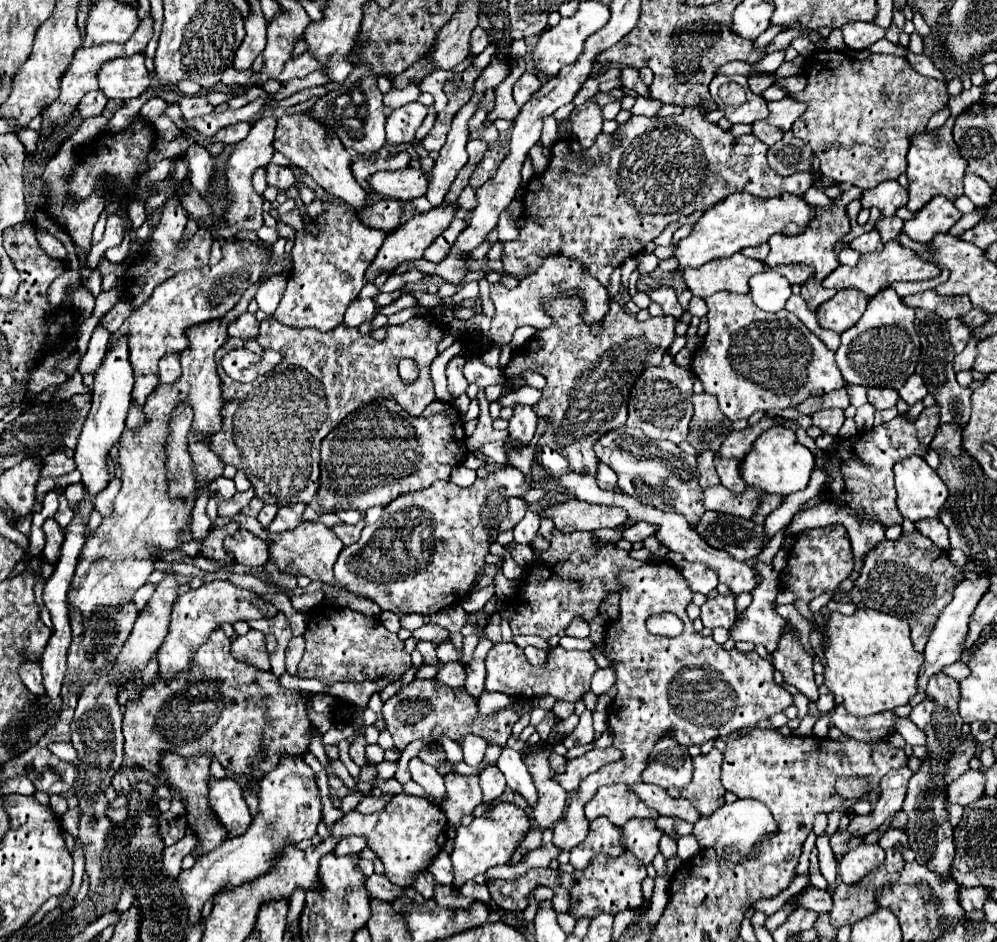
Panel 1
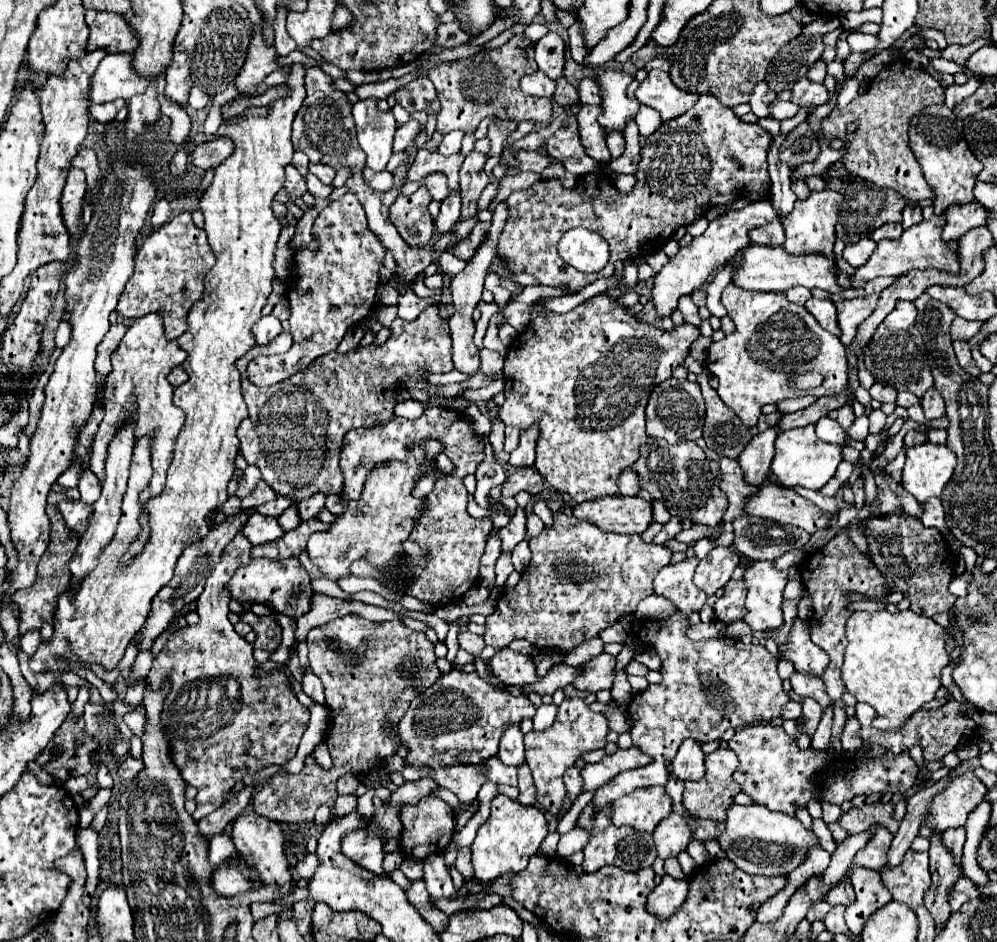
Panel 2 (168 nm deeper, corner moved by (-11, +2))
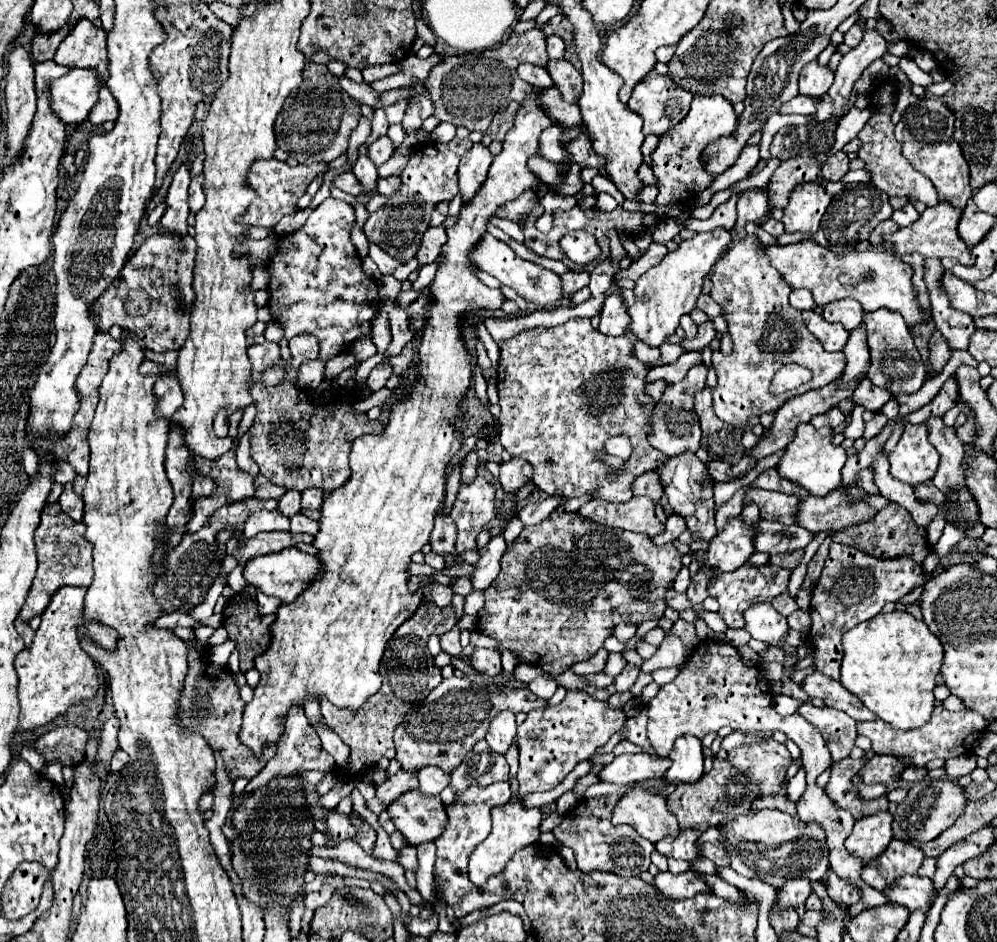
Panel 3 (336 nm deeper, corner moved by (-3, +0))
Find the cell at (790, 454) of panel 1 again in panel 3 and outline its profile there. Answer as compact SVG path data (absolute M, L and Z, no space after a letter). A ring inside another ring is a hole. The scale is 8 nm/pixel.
M799 424L795 430L795 438L787 444L779 464L777 472L781 478L787 478L791 482L797 482L805 490L809 490L813 496L827 496L835 488L841 486L841 468L847 462L847 454L841 446L831 444L831 428L815 428L811 424Z

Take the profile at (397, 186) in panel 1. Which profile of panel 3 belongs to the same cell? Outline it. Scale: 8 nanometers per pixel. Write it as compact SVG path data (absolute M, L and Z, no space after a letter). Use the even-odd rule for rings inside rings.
M345 172L345 174L339 174L335 180L333 180L333 186L341 188L343 192L351 194L351 196L359 196L363 192L363 186L359 184L359 180L355 180L355 174L353 172Z

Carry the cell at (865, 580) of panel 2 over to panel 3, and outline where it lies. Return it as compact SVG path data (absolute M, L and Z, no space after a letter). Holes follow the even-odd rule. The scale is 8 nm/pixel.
M833 542L819 582L815 584L809 610L813 622L807 634L807 642L815 648L813 664L819 668L819 672L827 674L833 680L839 680L839 666L843 658L841 636L853 626L879 614L887 602L897 602L915 586L925 584L925 580L927 576L923 574L921 566L917 566L911 558L877 560L865 552L859 552L857 548Z

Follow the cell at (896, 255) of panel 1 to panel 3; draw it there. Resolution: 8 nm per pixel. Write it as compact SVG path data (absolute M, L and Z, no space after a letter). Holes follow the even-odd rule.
M941 202L933 208L927 208L921 218L917 222L913 222L911 226L907 228L899 228L897 232L893 232L891 236L887 236L887 244L889 244L889 250L901 258L905 254L911 254L911 252L919 252L923 254L925 258L955 258L959 260L961 264L965 266L971 266L973 260L971 260L971 252L967 248L967 244L959 238L957 234L957 222L961 218L961 210L955 210L949 202Z

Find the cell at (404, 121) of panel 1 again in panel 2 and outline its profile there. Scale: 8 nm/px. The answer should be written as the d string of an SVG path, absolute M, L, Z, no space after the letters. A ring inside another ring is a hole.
M409 120L407 124L403 124L401 128L397 128L395 138L393 138L393 152L403 152L421 132L421 124L417 120Z

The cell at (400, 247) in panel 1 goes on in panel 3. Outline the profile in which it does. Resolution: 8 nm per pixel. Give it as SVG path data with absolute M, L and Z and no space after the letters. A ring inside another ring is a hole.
M473 144L473 148L463 156L459 164L459 192L461 192L463 206L469 204L475 192L479 192L479 188L485 184L487 168L491 160L493 156L483 144Z

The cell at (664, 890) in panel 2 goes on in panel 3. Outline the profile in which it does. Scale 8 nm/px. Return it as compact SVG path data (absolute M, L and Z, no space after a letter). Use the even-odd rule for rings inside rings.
M693 870L685 874L671 874L671 872L659 872L655 876L655 888L661 892L663 898L667 900L687 900L695 896L697 892L707 892L707 884L695 876Z

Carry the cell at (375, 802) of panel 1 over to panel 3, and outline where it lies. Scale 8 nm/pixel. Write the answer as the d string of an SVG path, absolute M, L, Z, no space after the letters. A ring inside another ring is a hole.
M437 766L421 768L417 776L419 776L419 792L425 796L439 796L441 790L449 784L449 774L445 774Z

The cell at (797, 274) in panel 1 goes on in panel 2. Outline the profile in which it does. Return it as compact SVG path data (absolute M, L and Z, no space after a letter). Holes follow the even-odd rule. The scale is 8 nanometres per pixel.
M747 246L745 262L739 270L735 270L733 284L745 290L757 290L757 292L785 292L793 286L805 286L809 290L821 288L829 294L839 294L841 298L855 298L855 296L869 296L880 294L884 289L895 282L893 277L879 277L869 281L861 288L841 288L837 284L837 264L835 258L827 258L823 254L803 254L803 256L791 256L781 246Z

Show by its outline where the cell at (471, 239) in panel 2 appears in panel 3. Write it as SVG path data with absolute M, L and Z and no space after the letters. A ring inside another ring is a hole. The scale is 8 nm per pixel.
M485 234L483 240L479 244L475 244L475 250L469 252L469 260L477 268L489 272L491 276L501 280L503 284L511 286L519 296L533 302L537 308L551 308L561 298L561 278L555 272L545 270L545 268L541 268L533 262L527 262L527 260L519 258L505 242L493 238L491 234Z

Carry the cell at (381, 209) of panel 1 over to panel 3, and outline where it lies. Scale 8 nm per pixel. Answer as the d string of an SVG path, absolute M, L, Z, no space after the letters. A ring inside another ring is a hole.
M453 138L447 144L441 142L427 142L419 146L405 170L401 172L401 188L389 198L387 206L373 212L369 220L363 226L363 232L369 242L379 244L387 254L391 254L397 260L411 260L417 254L417 248L421 244L423 232L429 228L429 218L437 202L453 200L459 194L457 188L457 166L463 154L471 148L471 140L459 140Z

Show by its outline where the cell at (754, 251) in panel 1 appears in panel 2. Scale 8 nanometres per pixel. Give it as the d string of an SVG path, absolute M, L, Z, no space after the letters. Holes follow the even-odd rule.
M773 218L767 226L759 226L749 232L753 244L767 244L767 246L781 246L785 242L783 226L779 218Z

